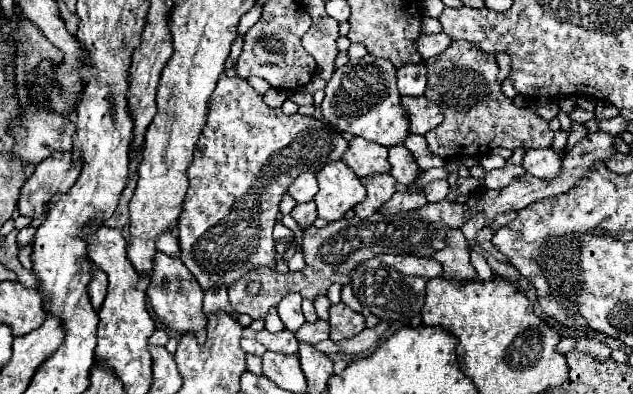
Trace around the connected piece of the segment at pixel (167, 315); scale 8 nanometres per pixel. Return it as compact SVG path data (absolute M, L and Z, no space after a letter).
M156 252L154 256L154 268L150 274L150 284L148 284L148 300L158 314L158 318L178 336L192 332L196 334L198 342L206 342L206 314L202 310L202 288L198 286L196 278L186 270L180 258Z

